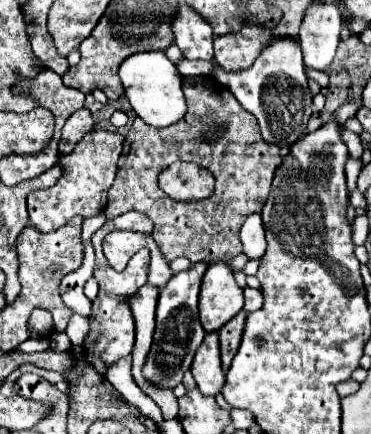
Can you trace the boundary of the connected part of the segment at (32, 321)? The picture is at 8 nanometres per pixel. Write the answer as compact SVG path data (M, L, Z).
M34 309L28 319L28 329L32 339L48 337L52 333L52 315L48 315L46 309Z

